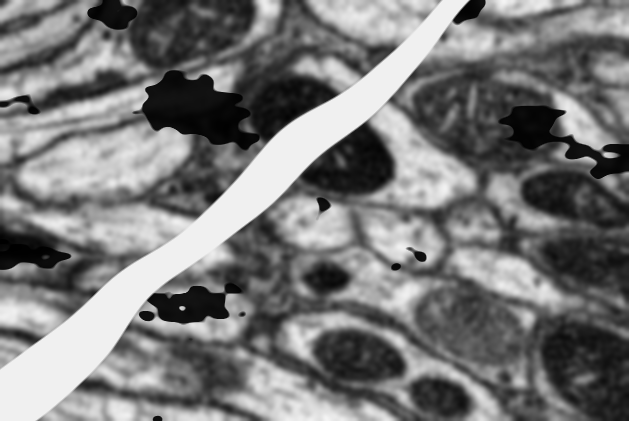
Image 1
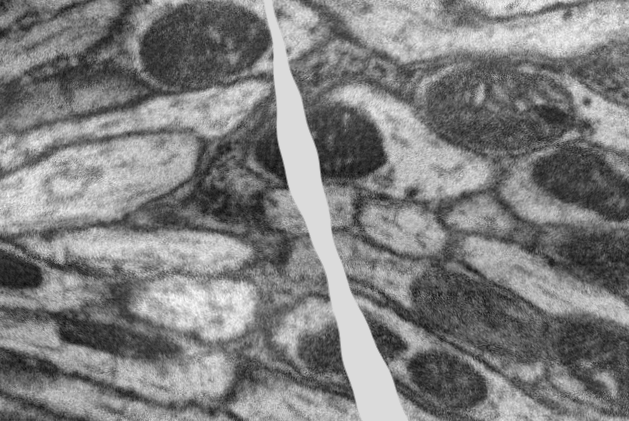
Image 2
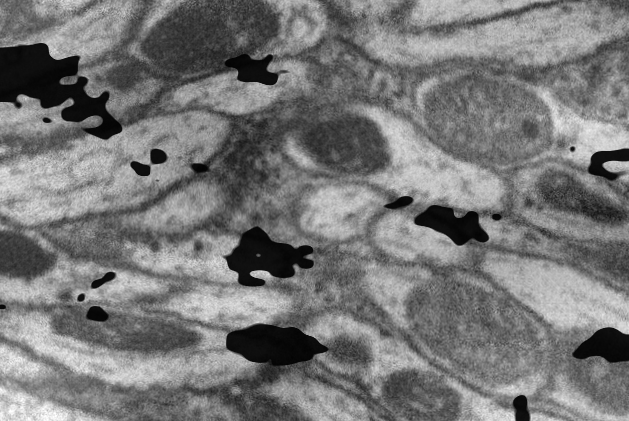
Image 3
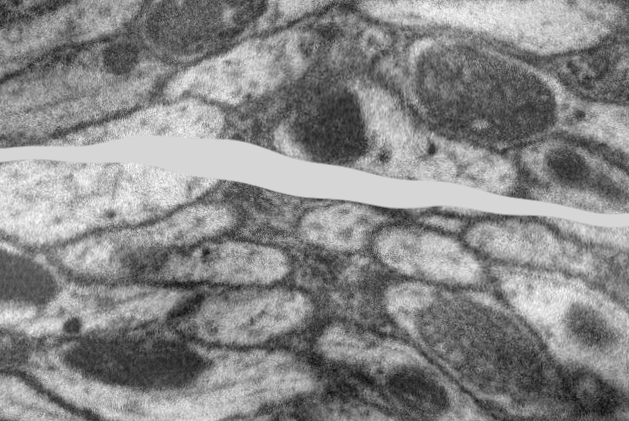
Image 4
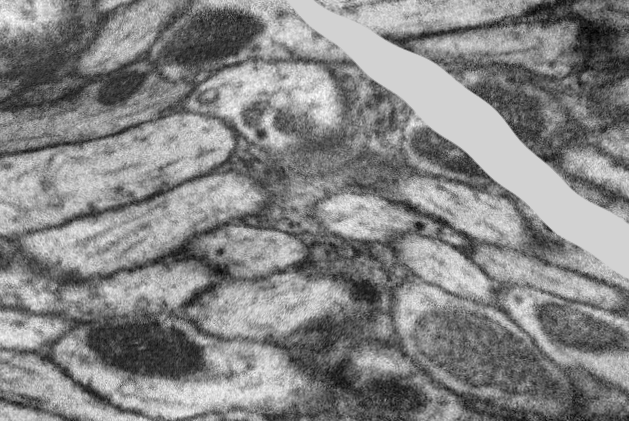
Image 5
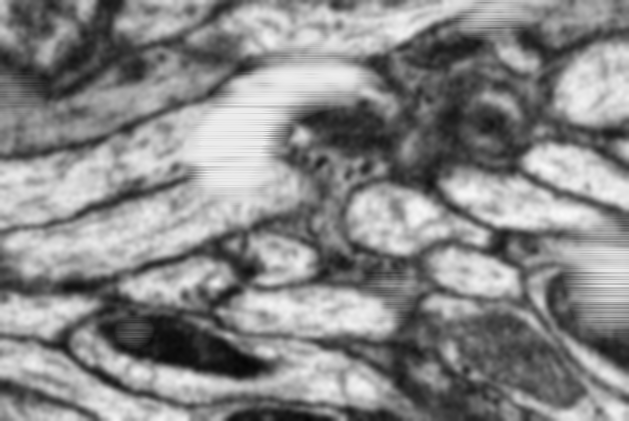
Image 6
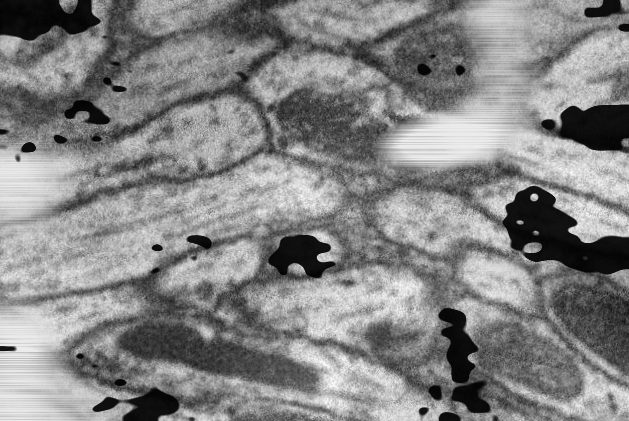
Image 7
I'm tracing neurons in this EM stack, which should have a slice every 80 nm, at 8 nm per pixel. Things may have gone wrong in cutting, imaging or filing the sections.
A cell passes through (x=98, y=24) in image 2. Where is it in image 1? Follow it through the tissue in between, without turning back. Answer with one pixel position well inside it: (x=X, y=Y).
(x=55, y=30)

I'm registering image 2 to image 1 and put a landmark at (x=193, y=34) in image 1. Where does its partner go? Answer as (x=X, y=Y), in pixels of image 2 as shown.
(x=204, y=57)

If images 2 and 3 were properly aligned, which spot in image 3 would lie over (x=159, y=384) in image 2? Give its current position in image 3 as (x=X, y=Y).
(x=150, y=365)

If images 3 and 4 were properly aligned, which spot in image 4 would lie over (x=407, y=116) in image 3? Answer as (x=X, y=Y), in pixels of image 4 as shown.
(x=394, y=81)

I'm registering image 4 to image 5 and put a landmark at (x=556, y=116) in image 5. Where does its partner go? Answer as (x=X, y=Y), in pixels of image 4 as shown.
(x=551, y=103)

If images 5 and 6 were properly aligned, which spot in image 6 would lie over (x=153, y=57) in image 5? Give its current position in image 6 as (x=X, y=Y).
(x=161, y=47)

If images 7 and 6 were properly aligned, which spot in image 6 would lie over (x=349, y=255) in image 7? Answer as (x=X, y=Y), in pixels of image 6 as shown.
(x=346, y=269)

